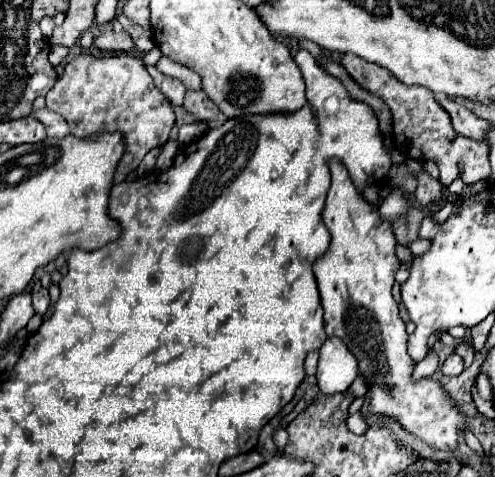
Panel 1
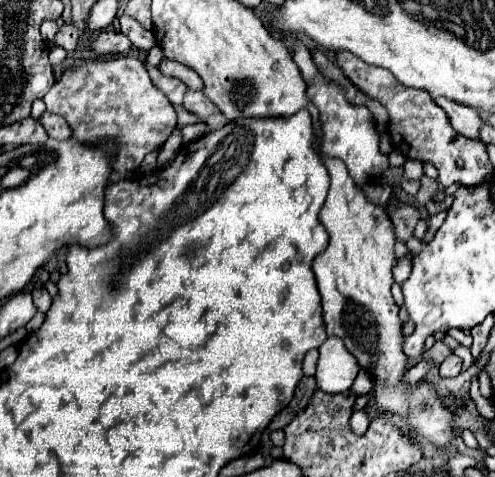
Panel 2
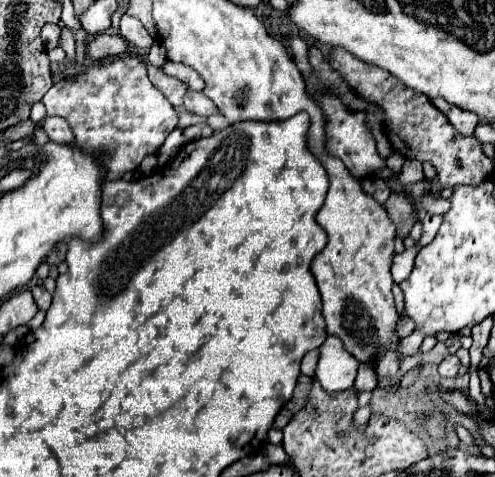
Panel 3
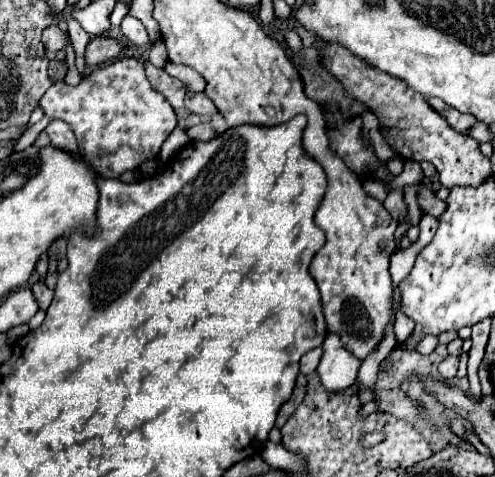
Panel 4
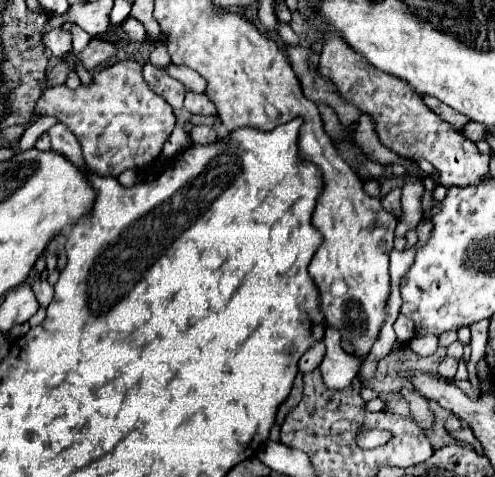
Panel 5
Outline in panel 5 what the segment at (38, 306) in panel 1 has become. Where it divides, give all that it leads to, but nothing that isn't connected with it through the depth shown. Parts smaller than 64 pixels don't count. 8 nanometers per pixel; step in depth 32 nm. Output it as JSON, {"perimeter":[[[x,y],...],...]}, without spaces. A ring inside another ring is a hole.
{"perimeter":[[[38,280],[38,282],[34,282],[34,294],[36,294],[36,300],[40,302],[40,306],[42,308],[48,308],[48,304],[50,304],[50,300],[52,300],[52,296],[54,296],[54,288],[46,282],[46,280]]]}

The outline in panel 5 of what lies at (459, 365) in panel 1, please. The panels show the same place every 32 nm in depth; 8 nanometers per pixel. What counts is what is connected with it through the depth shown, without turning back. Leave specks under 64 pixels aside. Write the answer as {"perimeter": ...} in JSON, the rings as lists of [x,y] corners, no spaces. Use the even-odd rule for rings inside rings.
{"perimeter":[[[444,358],[438,366],[438,374],[446,380],[454,380],[456,376],[456,368],[458,368],[458,360],[456,358]]]}

